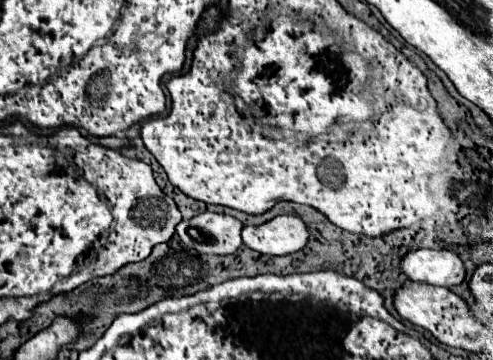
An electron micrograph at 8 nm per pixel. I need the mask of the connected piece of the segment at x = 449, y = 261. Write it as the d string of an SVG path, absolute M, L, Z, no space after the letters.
M414 249L400 259L402 271L414 279L430 285L452 287L464 281L464 265L454 251L434 251L434 249Z

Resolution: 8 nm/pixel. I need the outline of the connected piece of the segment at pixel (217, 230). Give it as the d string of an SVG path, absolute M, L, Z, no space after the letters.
M200 213L188 221L182 221L176 227L182 243L196 249L198 253L228 255L234 253L240 245L242 223L232 215L222 213Z

